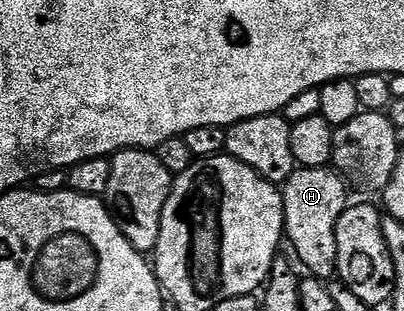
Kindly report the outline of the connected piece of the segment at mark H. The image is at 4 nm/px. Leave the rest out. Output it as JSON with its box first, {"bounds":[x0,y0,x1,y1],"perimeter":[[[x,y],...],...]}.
{"bounds":[282,167,349,282],"perimeter":[[[330,167],[301,168],[282,185],[283,193],[283,230],[286,243],[291,243],[295,256],[308,268],[312,277],[324,282],[336,275],[337,234],[335,227],[341,214],[349,206],[348,185],[338,171]]]}

